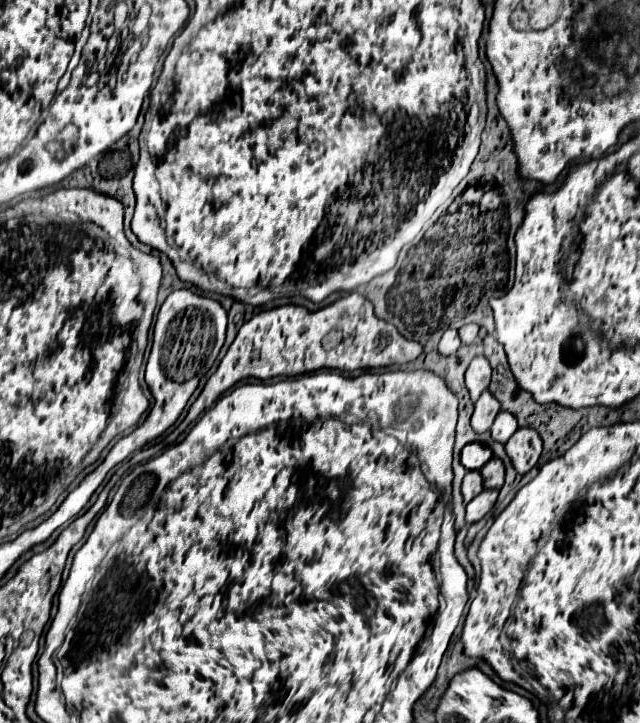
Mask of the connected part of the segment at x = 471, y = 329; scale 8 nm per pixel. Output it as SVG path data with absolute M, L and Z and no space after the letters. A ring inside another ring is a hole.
M466 324L464 328L458 330L458 336L462 340L462 344L474 344L478 338L478 326L476 324Z

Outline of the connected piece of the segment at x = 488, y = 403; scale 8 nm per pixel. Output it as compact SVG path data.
M484 390L482 396L476 400L476 408L472 414L472 428L478 434L490 430L498 412L500 412L500 404L494 400L494 396L488 390Z

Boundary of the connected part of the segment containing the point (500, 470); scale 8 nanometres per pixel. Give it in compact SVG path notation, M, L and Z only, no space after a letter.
M492 458L482 470L480 470L482 478L484 478L484 488L502 488L504 484L504 464L500 458Z

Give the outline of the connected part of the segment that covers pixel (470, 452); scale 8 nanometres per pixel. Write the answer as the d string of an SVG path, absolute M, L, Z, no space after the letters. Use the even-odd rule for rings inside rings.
M470 442L462 448L462 466L466 470L480 470L490 458L492 458L492 450L480 442Z

